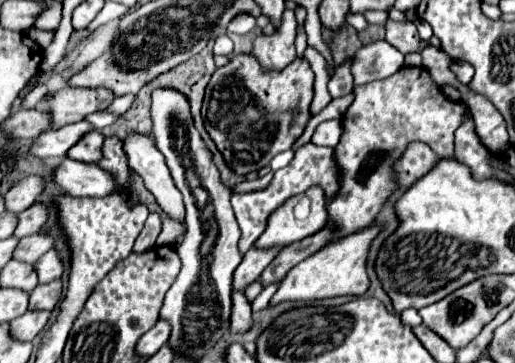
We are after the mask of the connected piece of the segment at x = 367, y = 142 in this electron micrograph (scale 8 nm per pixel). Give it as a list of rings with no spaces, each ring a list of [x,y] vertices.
[[[402,67],[394,75],[354,87],[354,103],[342,117],[342,137],[334,147],[340,169],[340,189],[328,203],[336,237],[372,225],[382,205],[398,189],[394,165],[412,141],[422,141],[442,157],[454,155],[454,131],[468,115],[462,101],[450,101],[424,67]]]

